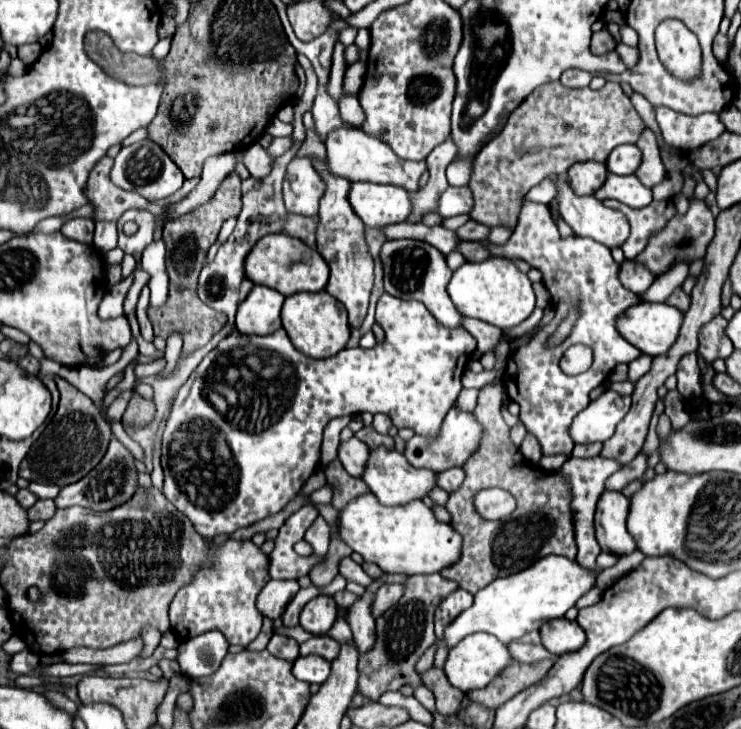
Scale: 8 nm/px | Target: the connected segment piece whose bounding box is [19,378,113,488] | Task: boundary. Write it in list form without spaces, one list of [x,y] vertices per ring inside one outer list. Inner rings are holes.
[[[55,378],[55,382],[61,392],[59,410],[53,418],[53,424],[49,424],[47,430],[43,430],[39,440],[23,458],[19,476],[27,478],[29,482],[57,484],[63,488],[87,476],[101,462],[113,434],[107,420],[101,416],[101,410],[91,402],[91,398],[87,398],[83,392],[79,392],[63,378]]]

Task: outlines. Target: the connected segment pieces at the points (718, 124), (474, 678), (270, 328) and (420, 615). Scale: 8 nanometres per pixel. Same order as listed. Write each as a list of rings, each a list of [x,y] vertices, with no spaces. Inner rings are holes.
[[[663,106],[655,108],[655,114],[665,142],[679,152],[693,152],[725,132],[725,126],[717,114],[701,114],[691,118]]]
[[[471,634],[467,638],[463,638],[461,642],[457,642],[451,650],[449,656],[445,660],[445,676],[447,680],[459,688],[461,692],[469,692],[469,690],[477,690],[487,686],[507,664],[511,662],[511,654],[507,650],[505,644],[501,644],[499,640],[495,640],[495,636],[487,636],[487,634]]]
[[[253,286],[253,290],[249,292],[249,296],[239,304],[239,310],[237,310],[237,330],[243,332],[243,334],[271,334],[275,330],[281,328],[281,306],[283,306],[283,300],[285,296],[279,294],[277,290],[273,288],[267,288],[267,286]]]
[[[409,576],[405,580],[405,592],[401,600],[393,606],[393,652],[377,652],[377,658],[361,658],[359,692],[373,702],[387,690],[401,690],[403,686],[419,686],[421,676],[415,672],[415,662],[419,656],[435,642],[433,634],[433,614],[445,596],[459,588],[457,582],[435,576]]]

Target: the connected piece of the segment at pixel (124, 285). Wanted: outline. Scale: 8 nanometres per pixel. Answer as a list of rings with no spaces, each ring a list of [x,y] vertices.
[[[133,276],[121,280],[115,286],[109,286],[107,294],[103,296],[103,300],[99,304],[99,316],[101,318],[117,318],[117,316],[121,316],[123,300],[125,300],[125,294],[127,294],[127,290],[131,286],[131,280],[133,280]]]

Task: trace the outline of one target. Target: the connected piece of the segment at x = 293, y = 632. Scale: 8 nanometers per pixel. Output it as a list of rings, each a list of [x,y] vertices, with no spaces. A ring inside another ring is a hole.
[[[297,626],[297,628],[279,628],[279,632],[281,634],[287,634],[287,636],[291,636],[291,638],[295,638],[299,644],[303,644],[303,642],[307,642],[313,634],[309,634],[309,632],[305,632],[301,626]]]

